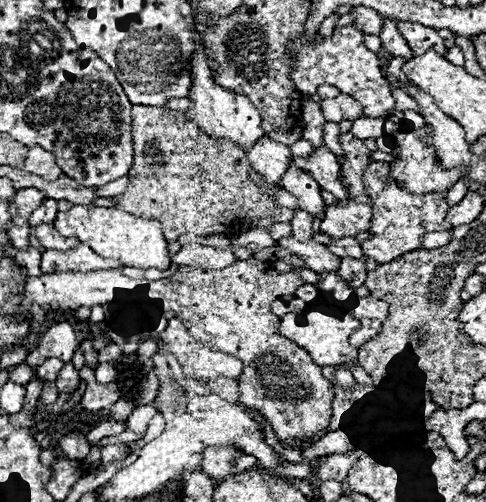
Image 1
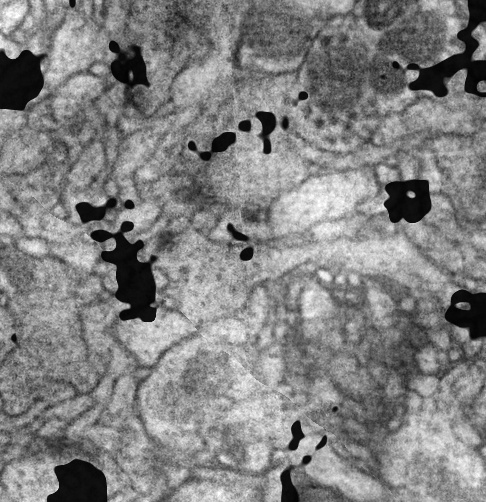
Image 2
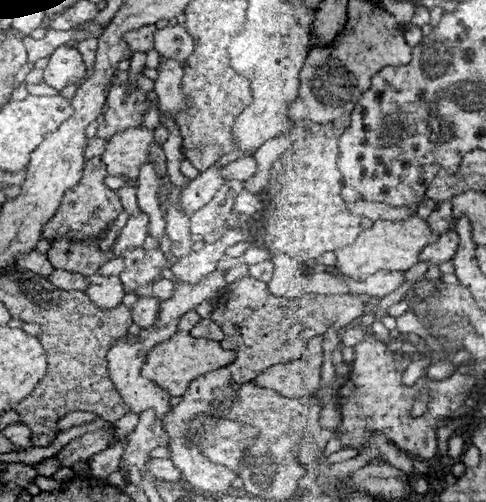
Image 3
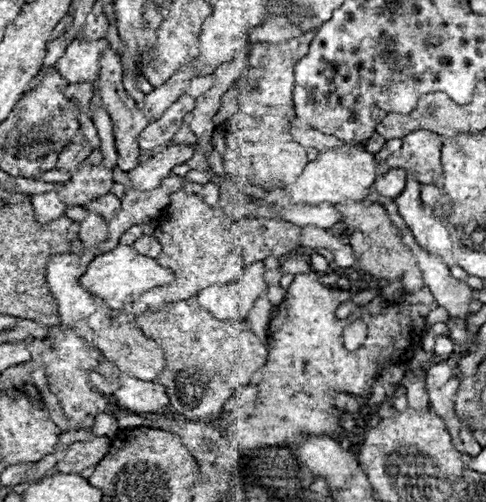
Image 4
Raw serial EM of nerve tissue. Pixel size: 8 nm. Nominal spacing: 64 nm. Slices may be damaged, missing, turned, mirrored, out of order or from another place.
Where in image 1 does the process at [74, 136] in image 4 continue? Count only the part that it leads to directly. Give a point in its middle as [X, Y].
[415, 166]

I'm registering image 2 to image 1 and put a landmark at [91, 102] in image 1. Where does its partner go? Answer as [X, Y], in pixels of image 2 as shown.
[337, 69]

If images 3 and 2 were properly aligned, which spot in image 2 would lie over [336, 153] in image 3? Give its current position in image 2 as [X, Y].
[282, 99]

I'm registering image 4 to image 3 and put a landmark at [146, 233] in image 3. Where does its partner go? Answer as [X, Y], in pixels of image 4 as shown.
[95, 144]

